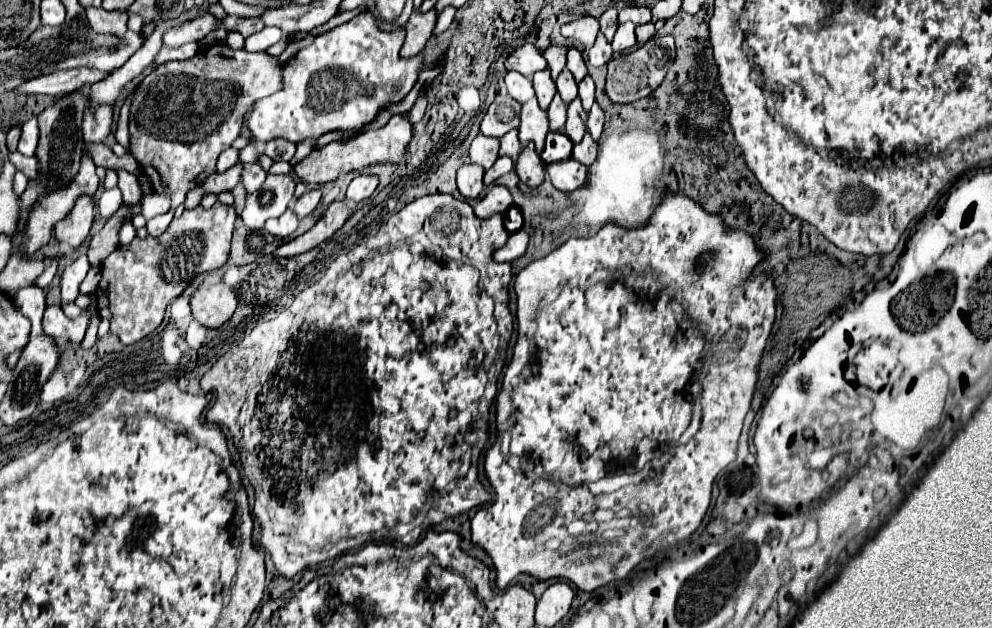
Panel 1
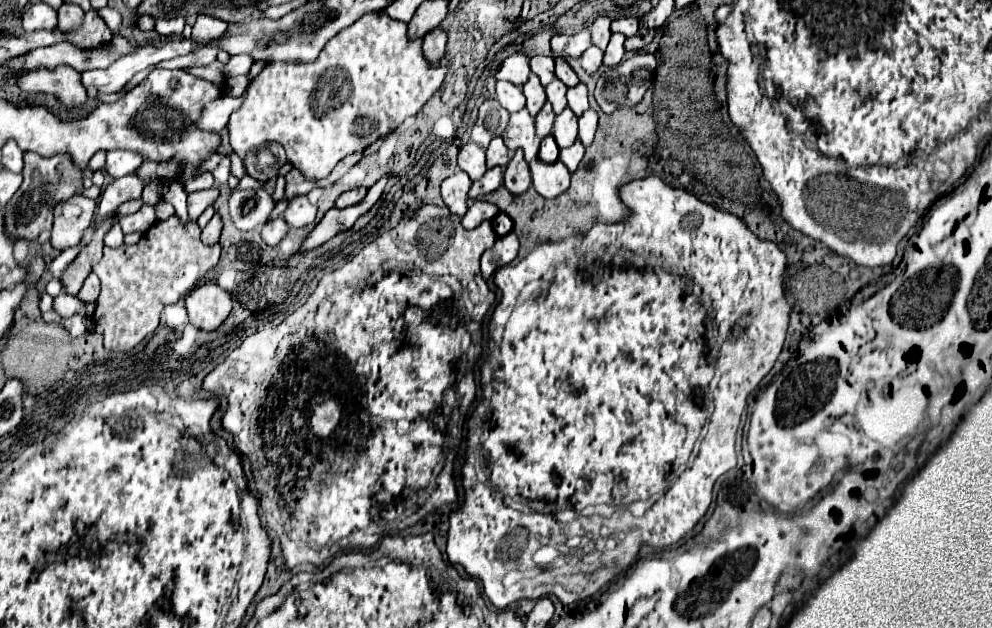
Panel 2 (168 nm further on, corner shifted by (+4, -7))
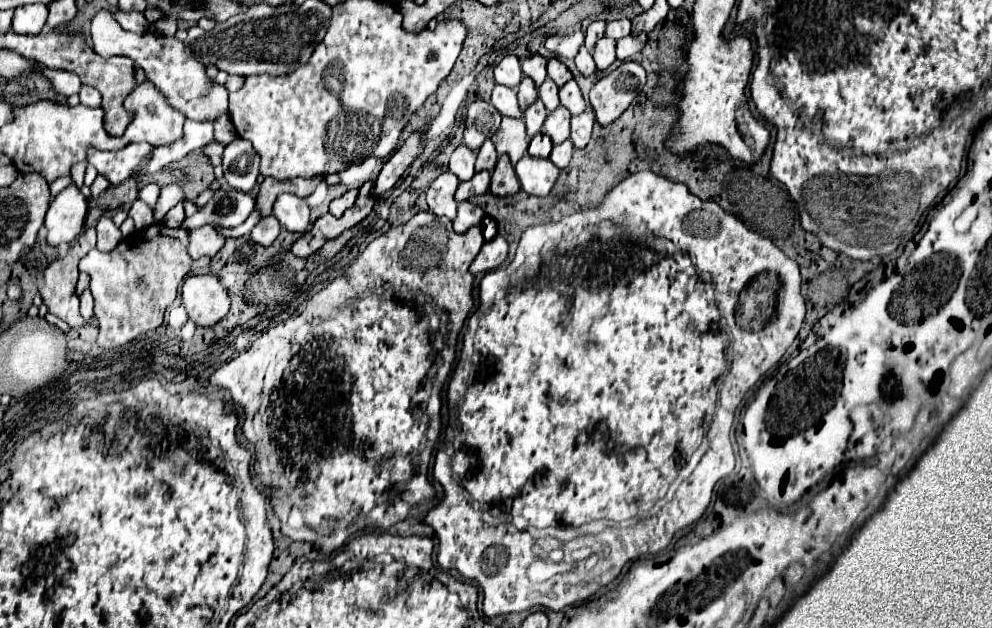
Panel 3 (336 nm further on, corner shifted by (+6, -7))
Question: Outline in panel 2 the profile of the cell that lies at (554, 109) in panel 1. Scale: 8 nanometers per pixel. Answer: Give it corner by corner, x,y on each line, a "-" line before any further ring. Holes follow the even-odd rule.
545,102
545,106
541,108
541,112
535,116
535,128
537,128
537,136
539,136
539,138
549,136
549,134
551,134
551,128
553,128
553,122
555,122
553,108
549,106
549,102

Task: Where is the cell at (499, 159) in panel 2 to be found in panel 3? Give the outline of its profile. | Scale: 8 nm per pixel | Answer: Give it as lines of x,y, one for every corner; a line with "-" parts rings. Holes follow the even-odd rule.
491,140
483,142
483,146
479,148
477,152
477,164
475,164
475,170
481,172
481,170
495,170
497,166
497,150
495,150
495,144

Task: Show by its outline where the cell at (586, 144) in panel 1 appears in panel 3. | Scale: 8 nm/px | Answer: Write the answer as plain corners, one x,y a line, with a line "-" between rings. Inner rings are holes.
565,140
563,144
553,146
549,160
551,160
557,168
567,168
567,164
571,162
571,154
573,154
573,150
575,150
573,144
571,144
569,140

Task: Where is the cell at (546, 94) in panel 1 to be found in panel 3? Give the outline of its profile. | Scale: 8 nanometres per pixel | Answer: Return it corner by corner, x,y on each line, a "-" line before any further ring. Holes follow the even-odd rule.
523,78
521,80
521,84
519,84
519,106
521,106
521,110
525,112
537,98
539,98
539,94
537,94
537,86
531,82
531,78

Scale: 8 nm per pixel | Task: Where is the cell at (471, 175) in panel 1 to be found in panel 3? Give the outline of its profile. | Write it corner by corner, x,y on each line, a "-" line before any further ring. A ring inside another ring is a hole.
451,172
441,174
427,190
427,204
429,210
435,212
437,216
447,216
447,218
455,218
457,216
457,200
455,200
455,192
459,186
459,178

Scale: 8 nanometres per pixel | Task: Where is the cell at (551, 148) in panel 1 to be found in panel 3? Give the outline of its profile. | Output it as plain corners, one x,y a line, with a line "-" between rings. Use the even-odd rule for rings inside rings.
537,134
529,144
529,154
537,158
549,158
551,148
553,148
551,138
547,138
547,134

